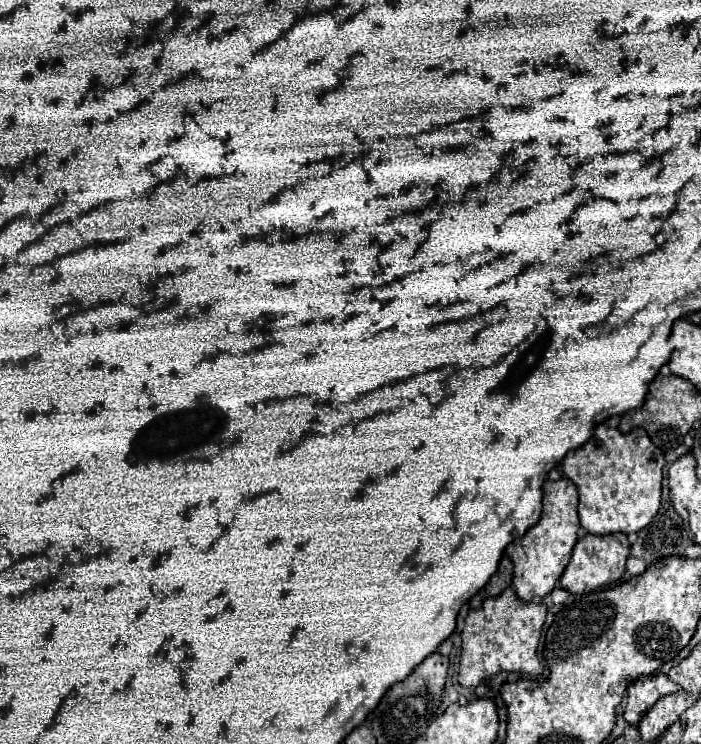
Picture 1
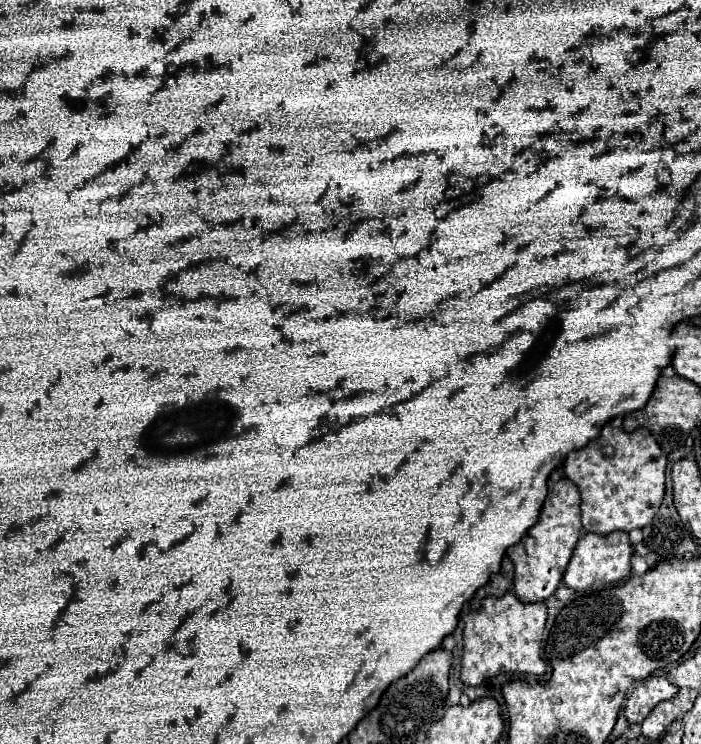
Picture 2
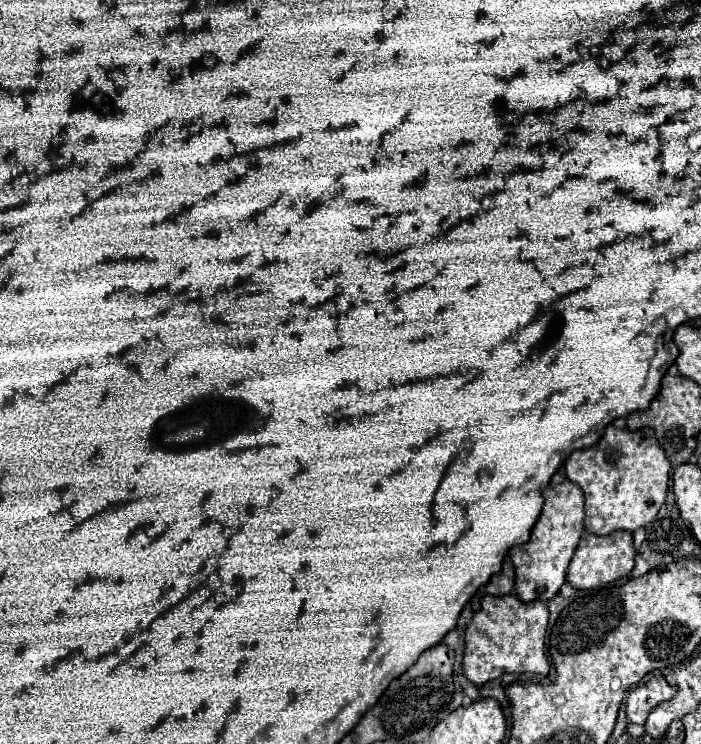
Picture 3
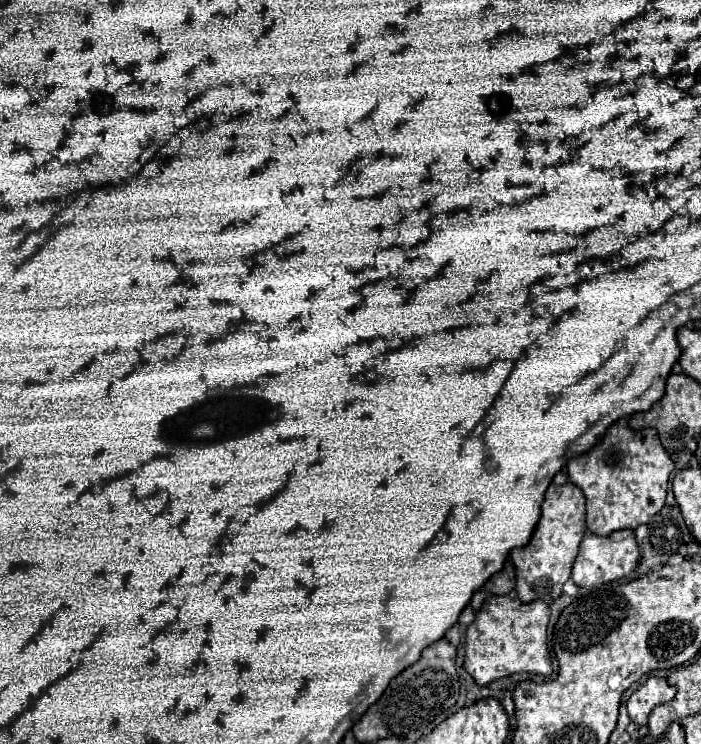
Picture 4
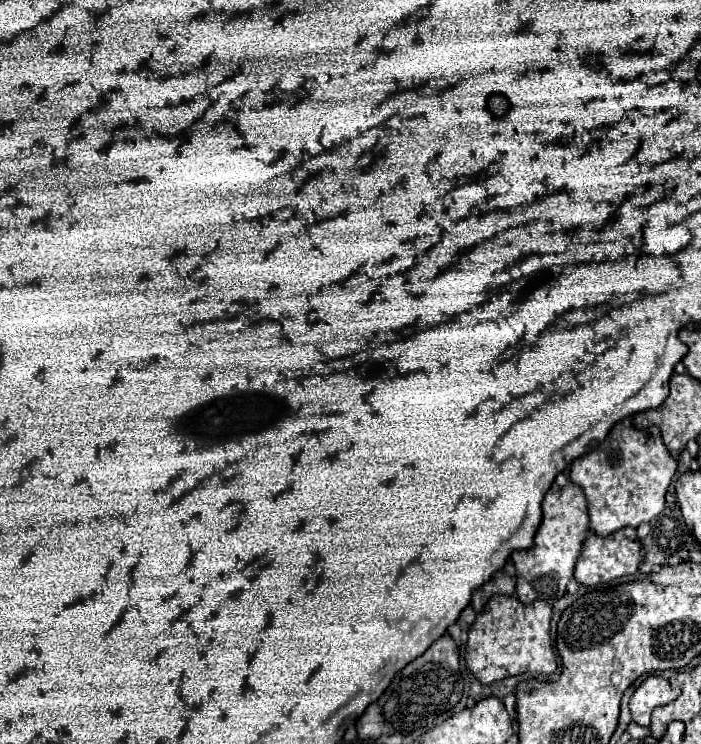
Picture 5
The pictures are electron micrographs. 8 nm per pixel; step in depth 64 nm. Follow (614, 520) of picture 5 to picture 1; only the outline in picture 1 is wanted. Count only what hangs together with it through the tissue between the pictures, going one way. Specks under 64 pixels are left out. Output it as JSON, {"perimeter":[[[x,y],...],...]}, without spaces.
{"perimeter":[[[600,424],[584,446],[564,456],[562,468],[578,488],[580,526],[590,534],[640,532],[652,522],[660,508],[664,456],[648,440],[644,428],[622,434],[616,428]]]}

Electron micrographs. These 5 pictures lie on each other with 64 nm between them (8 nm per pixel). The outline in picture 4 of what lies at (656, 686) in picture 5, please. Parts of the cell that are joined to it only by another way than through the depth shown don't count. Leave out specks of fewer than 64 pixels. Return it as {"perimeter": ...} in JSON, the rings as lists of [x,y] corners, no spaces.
{"perimeter":[[[650,676],[626,702],[630,720],[634,724],[640,724],[640,726],[646,724],[648,714],[652,712],[652,708],[672,700],[674,694],[676,694],[676,688],[672,688],[664,678]]]}

